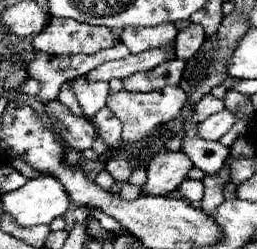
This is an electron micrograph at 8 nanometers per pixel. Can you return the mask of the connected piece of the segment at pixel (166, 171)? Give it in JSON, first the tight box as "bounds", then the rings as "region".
{"bounds":[144,152,192,194],"region":[[[160,152],[148,162],[148,180],[144,184],[144,194],[168,194],[176,190],[182,180],[192,170],[192,160],[184,152]]]}

